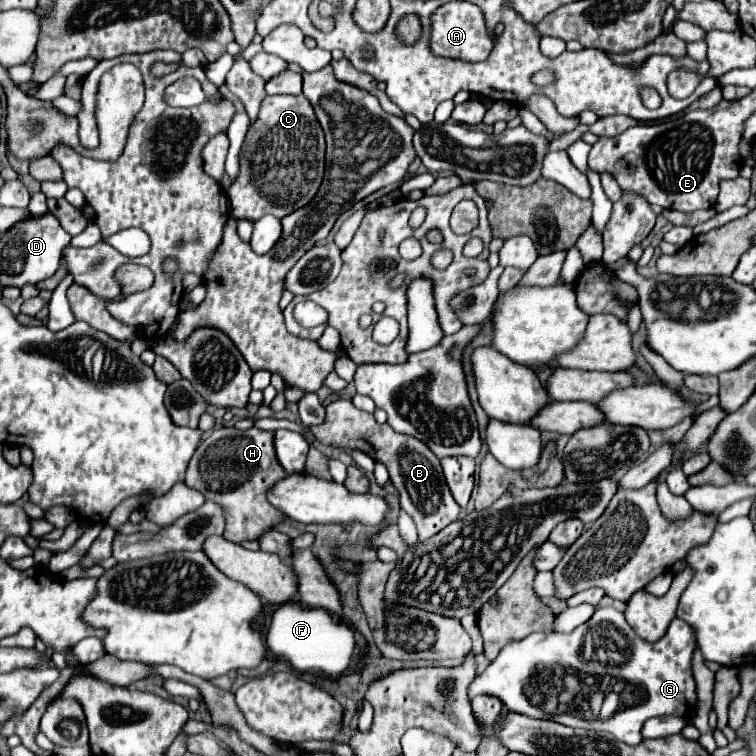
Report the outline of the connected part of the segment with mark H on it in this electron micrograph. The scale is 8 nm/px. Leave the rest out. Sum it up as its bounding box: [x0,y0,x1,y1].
[184,425,292,543]

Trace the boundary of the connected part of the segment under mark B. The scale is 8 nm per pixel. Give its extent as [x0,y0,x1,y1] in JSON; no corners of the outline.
[310,399,460,541]

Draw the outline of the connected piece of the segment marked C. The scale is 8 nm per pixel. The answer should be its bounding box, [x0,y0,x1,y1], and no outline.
[228,95,324,221]

